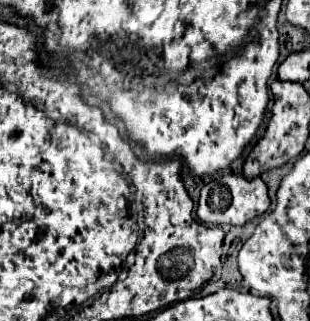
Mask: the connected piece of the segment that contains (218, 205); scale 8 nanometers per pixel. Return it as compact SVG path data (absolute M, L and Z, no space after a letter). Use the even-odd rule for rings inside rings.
M221 175L213 177L201 189L197 217L209 225L245 225L247 221L263 215L269 209L269 203L267 185L259 177L247 181L243 175Z

